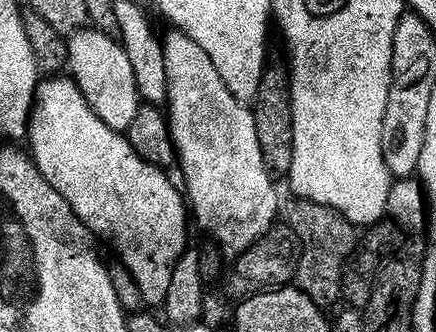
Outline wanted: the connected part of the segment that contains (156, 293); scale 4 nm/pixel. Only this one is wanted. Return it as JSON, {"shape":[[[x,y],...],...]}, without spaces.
{"shape":[[[54,76],[49,80],[43,81],[38,87],[32,117],[28,127],[28,142],[34,145],[32,149],[32,157],[38,163],[38,171],[52,184],[52,188],[56,188],[60,192],[60,196],[64,196],[64,200],[76,212],[76,216],[86,225],[91,235],[103,238],[106,242],[111,242],[116,249],[122,253],[122,262],[126,265],[126,270],[142,285],[142,298],[150,306],[165,307],[166,298],[169,296],[169,286],[172,284],[174,268],[181,261],[182,256],[188,250],[186,244],[186,214],[188,218],[188,202],[184,197],[183,191],[178,190],[170,183],[170,178],[165,169],[155,168],[141,158],[134,150],[130,143],[129,137],[123,136],[119,131],[113,130],[108,124],[104,124],[104,120],[100,120],[100,116],[90,107],[90,101],[82,94],[81,87],[70,76]]]}

